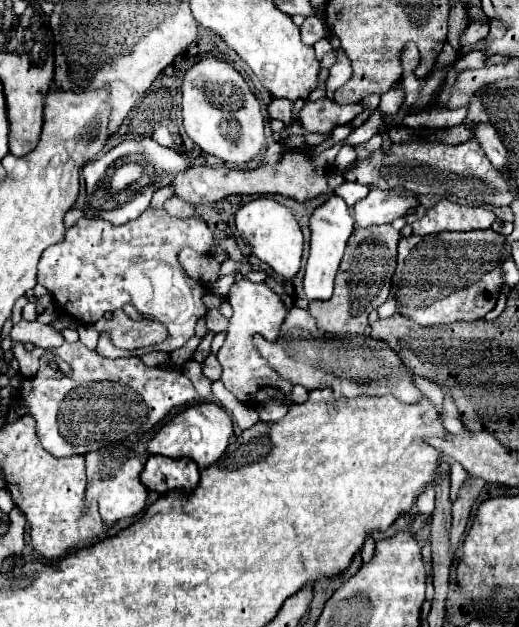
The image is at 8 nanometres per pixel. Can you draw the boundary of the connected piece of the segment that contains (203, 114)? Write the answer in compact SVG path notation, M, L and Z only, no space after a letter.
M216 57L200 59L184 75L182 119L186 135L208 155L238 167L250 163L264 147L264 117L260 103L240 73Z

